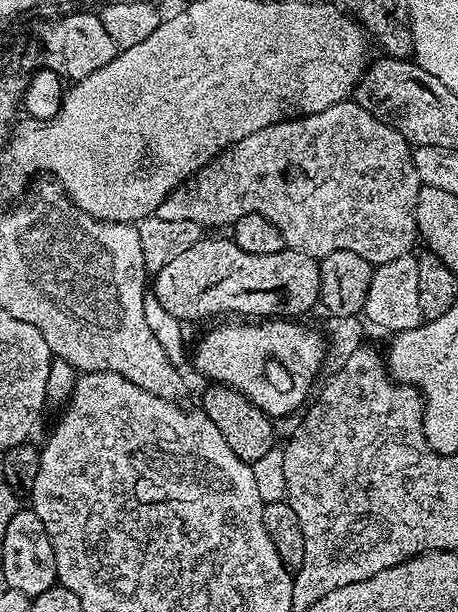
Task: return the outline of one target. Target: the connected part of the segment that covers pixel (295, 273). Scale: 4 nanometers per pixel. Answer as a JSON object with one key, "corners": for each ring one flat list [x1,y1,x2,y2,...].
{"corners":[[203,238,196,246,188,246,176,254,159,272,152,276,152,294,168,314,183,322,202,320,205,316,218,316,221,312,239,312,242,316,258,318,295,318,302,316,313,304,319,303,320,270,315,257,297,252,294,248,283,247,276,254,247,254,240,250,233,239,210,240]]}

